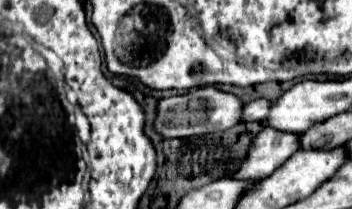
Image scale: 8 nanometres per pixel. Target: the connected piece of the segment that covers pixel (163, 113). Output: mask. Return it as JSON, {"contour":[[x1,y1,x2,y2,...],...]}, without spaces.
{"contour":[[210,86,210,88,196,88,186,94,162,98,158,102,156,120,152,126,164,138,190,138,190,136,228,130,240,122,240,114,242,114,242,102,234,94,226,94]]}

